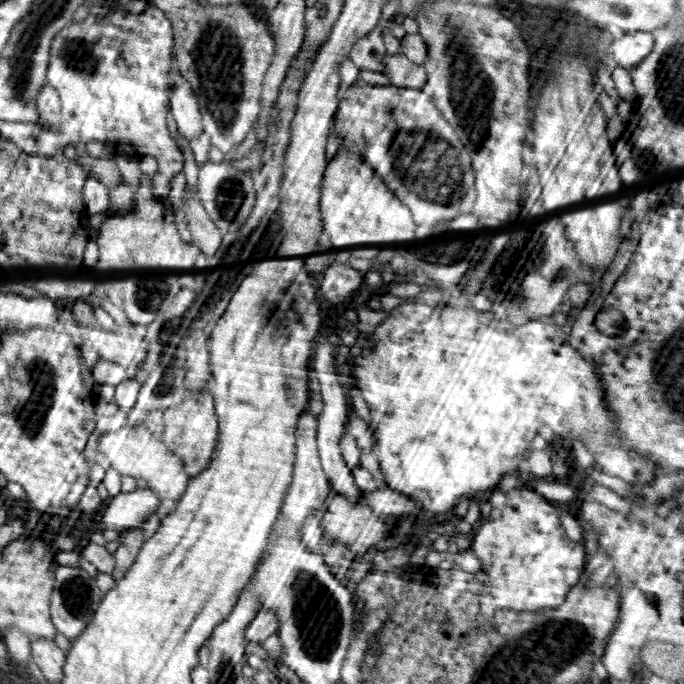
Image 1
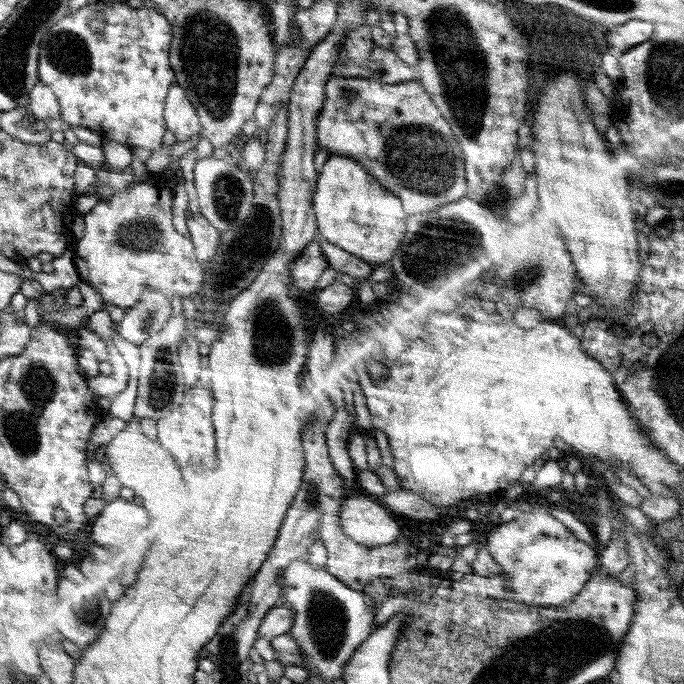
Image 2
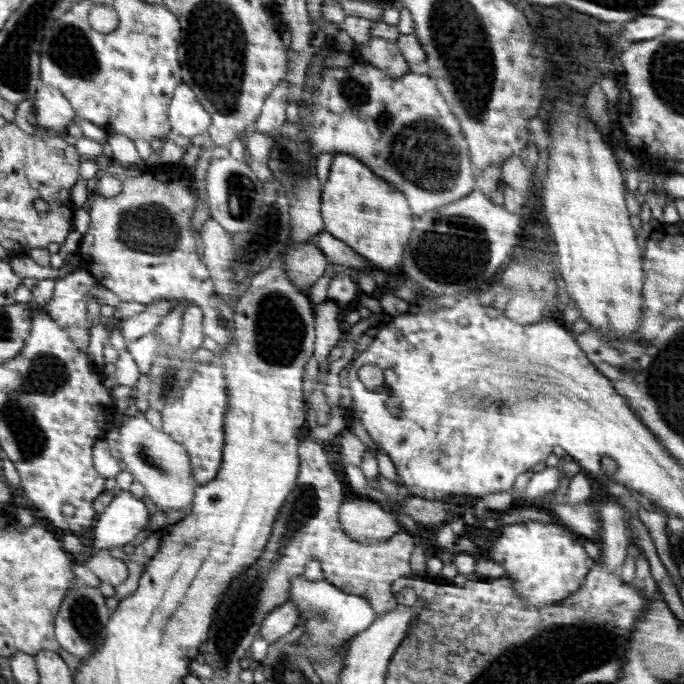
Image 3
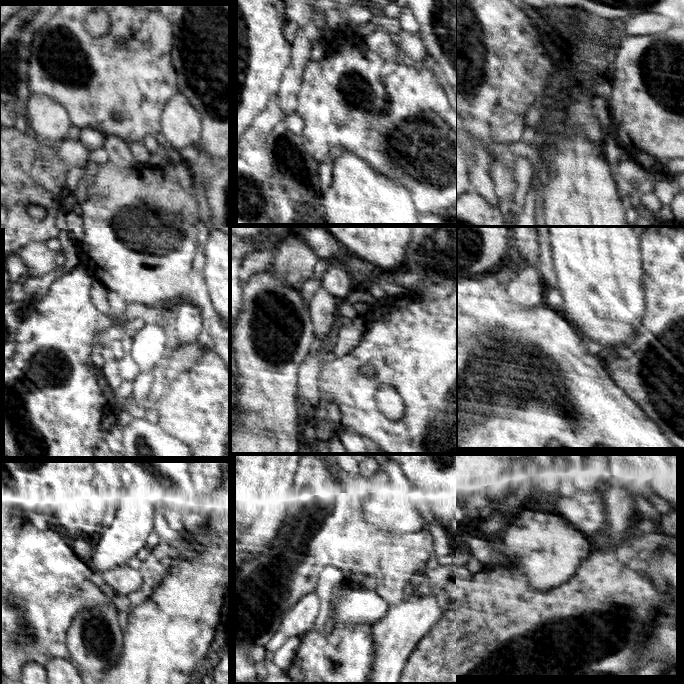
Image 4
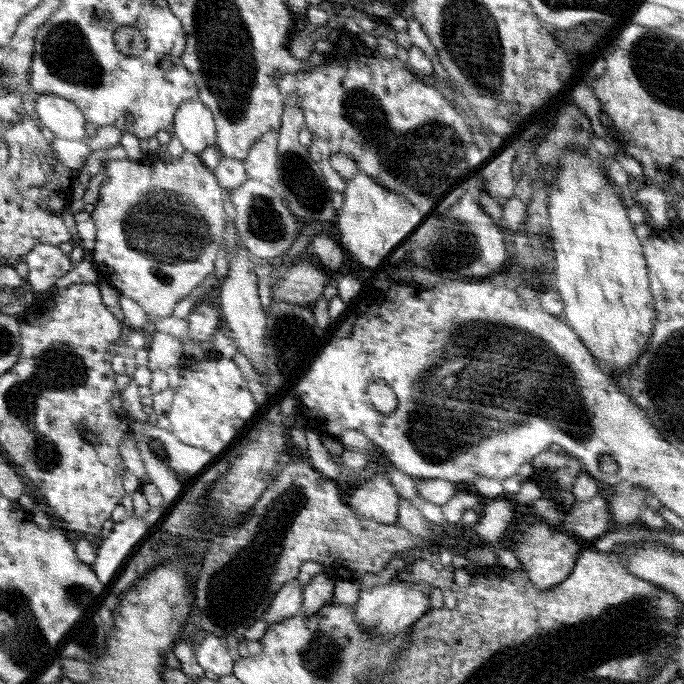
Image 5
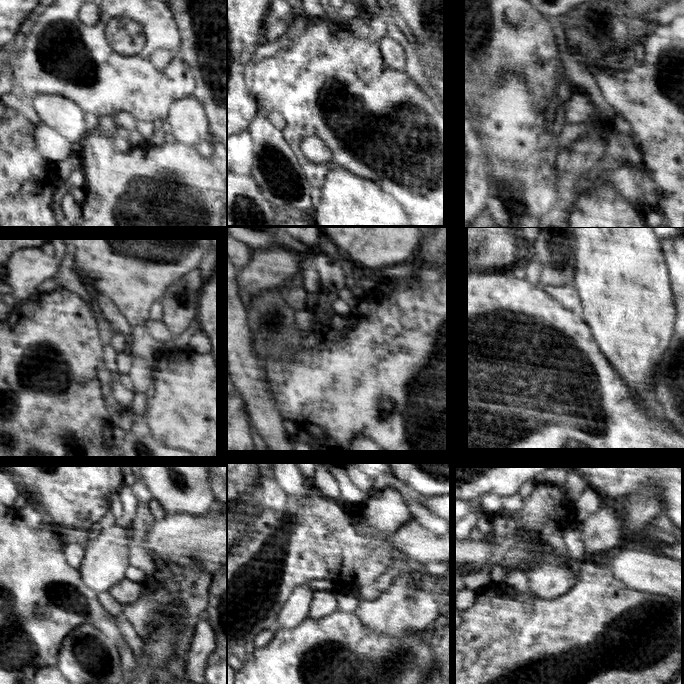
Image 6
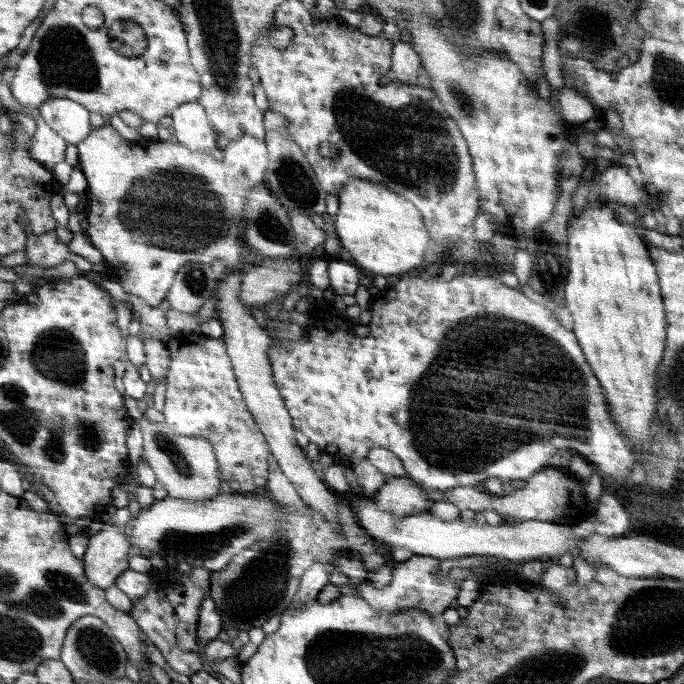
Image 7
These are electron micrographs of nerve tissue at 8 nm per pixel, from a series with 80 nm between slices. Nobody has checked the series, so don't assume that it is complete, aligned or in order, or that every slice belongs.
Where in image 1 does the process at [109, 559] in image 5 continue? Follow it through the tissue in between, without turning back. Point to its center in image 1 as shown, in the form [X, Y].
[125, 512]

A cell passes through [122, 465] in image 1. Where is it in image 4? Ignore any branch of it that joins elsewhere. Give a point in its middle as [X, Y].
[161, 472]

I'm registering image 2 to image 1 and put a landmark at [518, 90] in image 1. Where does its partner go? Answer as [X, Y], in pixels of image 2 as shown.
[510, 82]

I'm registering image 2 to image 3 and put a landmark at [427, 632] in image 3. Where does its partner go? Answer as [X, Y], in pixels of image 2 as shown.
[433, 628]

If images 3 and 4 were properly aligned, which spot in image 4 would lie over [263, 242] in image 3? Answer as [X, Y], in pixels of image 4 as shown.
[259, 238]

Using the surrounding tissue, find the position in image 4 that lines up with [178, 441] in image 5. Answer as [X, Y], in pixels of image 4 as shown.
[166, 433]

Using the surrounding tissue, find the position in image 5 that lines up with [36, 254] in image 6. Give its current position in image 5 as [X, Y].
[56, 248]

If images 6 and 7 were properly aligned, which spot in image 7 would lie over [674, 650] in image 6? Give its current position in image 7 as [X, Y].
[677, 639]

